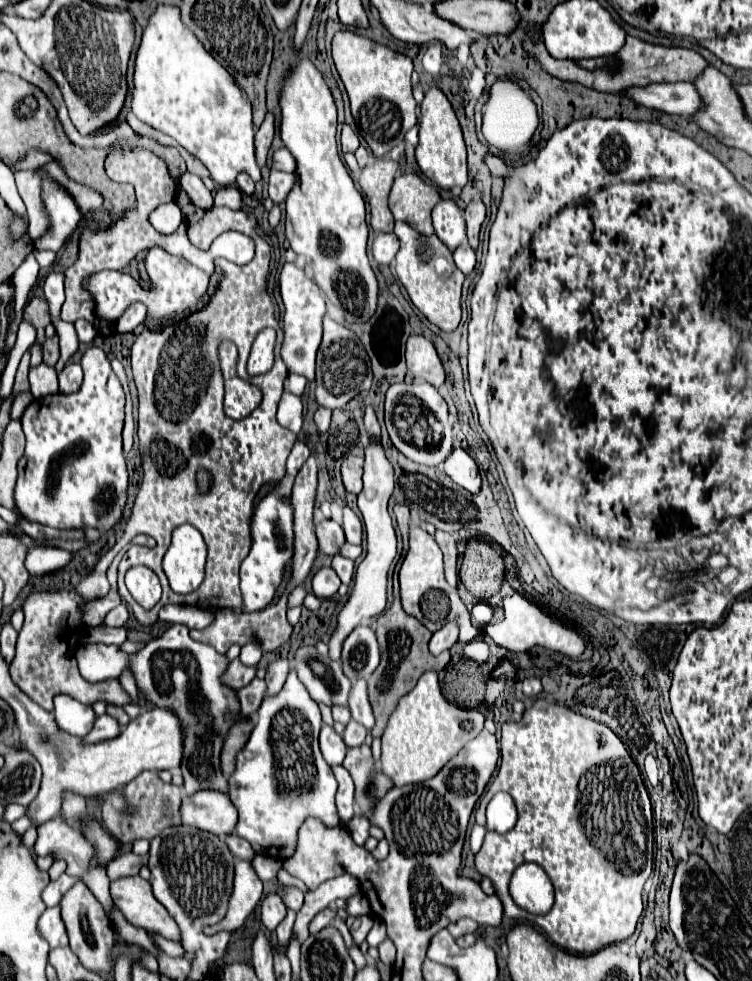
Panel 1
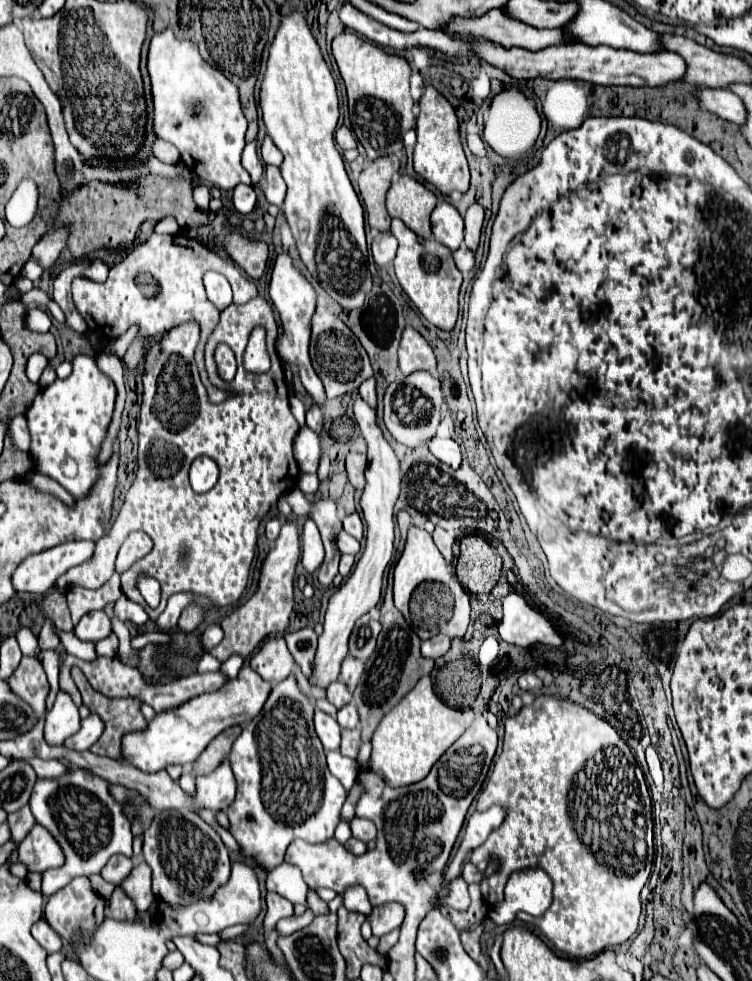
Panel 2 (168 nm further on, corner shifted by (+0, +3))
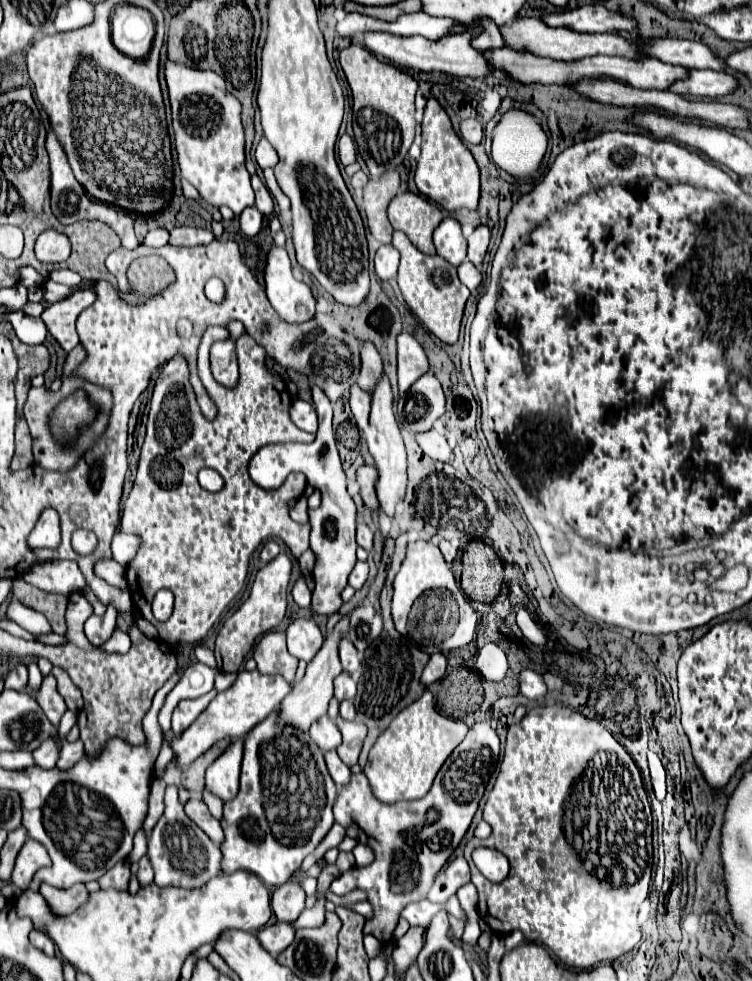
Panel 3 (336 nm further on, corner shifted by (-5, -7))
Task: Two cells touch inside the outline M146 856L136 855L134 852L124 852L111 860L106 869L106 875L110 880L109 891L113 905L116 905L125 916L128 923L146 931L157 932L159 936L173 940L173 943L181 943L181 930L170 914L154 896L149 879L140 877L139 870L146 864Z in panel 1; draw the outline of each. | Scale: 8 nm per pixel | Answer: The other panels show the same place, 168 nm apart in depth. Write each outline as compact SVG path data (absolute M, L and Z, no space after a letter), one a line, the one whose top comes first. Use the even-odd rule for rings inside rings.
M130 851L124 852L111 860L107 868L105 868L106 875L108 875L110 881L139 875L139 870L141 870L143 864L146 864L146 860L146 856L136 855Z
M140 875L110 881L109 891L128 923L181 943L181 930L154 896L149 879Z

